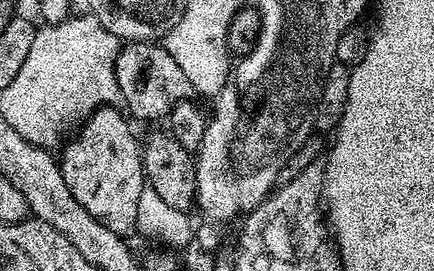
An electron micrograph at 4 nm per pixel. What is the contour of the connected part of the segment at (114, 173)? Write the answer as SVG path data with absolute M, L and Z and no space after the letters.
M116 106L100 108L87 117L75 135L63 145L64 156L59 161L70 194L86 206L86 214L98 218L106 230L128 238L131 232L137 231L138 202L146 187L146 179L141 141L136 141L129 117L118 109Z

